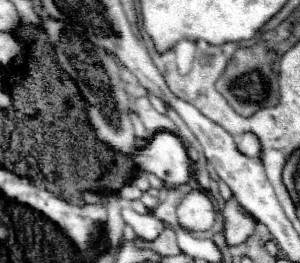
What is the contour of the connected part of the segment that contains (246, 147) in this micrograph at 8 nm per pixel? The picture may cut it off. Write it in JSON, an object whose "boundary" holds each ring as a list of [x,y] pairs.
{"boundary":[[[240,134],[236,136],[236,148],[240,154],[246,154],[250,158],[258,158],[260,156],[260,146],[258,146],[258,138],[254,134]]]}

